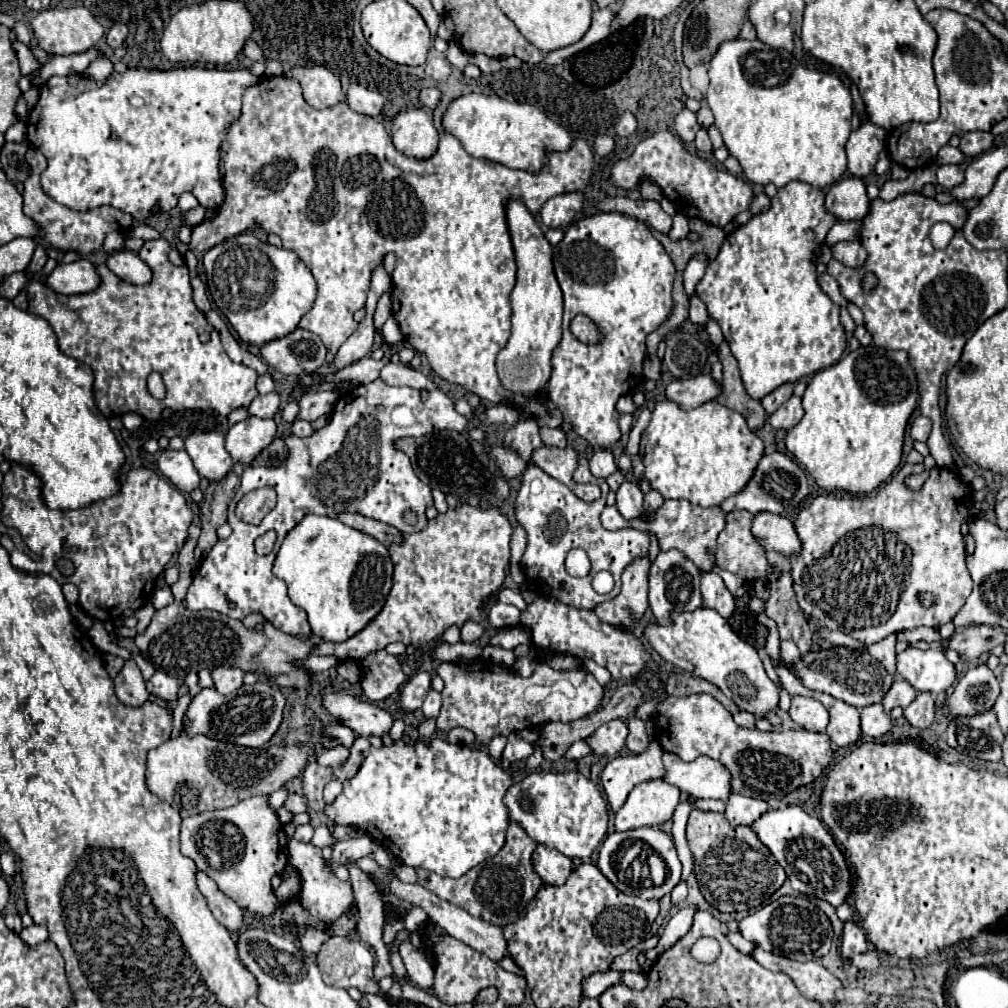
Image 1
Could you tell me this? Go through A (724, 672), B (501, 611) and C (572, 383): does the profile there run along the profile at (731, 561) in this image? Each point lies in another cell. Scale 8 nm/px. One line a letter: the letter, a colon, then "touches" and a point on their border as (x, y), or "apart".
A: apart
B: apart
C: apart

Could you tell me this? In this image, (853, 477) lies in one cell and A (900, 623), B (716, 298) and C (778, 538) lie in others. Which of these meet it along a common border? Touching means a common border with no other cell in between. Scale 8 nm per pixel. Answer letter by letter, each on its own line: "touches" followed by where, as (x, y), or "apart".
A: touches (862, 495)
B: touches (831, 364)
C: apart

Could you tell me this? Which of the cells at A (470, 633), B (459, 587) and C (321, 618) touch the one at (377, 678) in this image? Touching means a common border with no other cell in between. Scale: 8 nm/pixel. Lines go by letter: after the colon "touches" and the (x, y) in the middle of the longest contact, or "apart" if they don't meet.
A: apart
B: touches (371, 652)
C: apart

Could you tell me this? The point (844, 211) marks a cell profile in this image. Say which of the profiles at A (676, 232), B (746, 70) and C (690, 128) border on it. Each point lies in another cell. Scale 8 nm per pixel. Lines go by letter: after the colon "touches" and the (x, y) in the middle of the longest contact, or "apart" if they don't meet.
A: apart
B: touches (833, 183)
C: apart

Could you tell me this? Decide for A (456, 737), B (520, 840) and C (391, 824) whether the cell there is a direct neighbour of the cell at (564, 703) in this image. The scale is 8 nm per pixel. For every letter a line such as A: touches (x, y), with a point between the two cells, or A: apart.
A: touches (466, 728)
B: apart
C: touches (480, 745)

